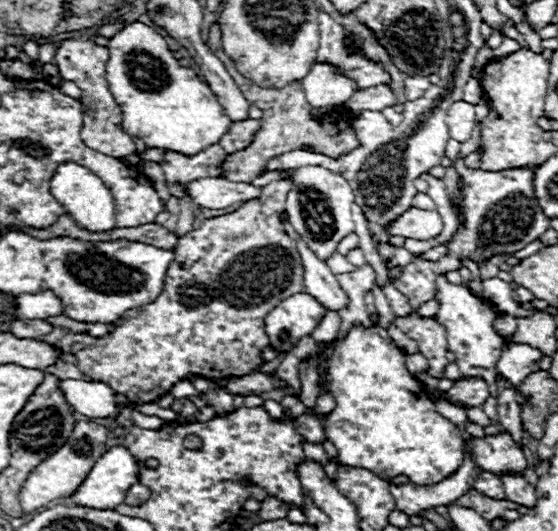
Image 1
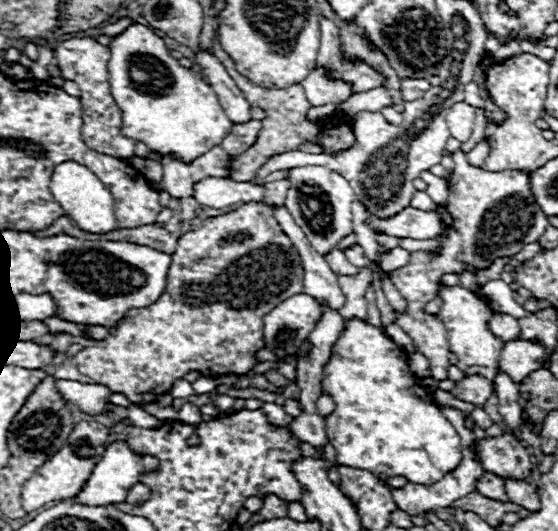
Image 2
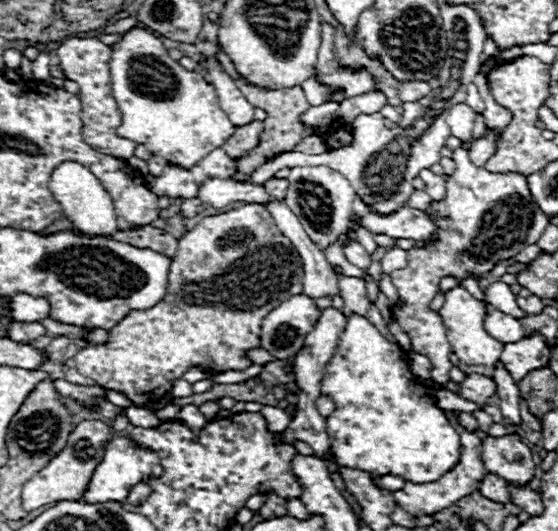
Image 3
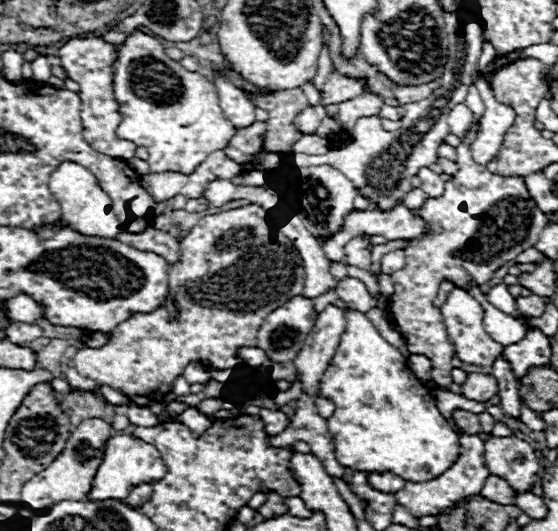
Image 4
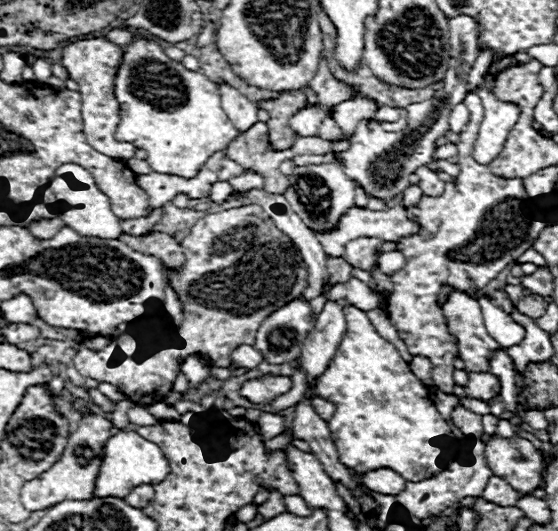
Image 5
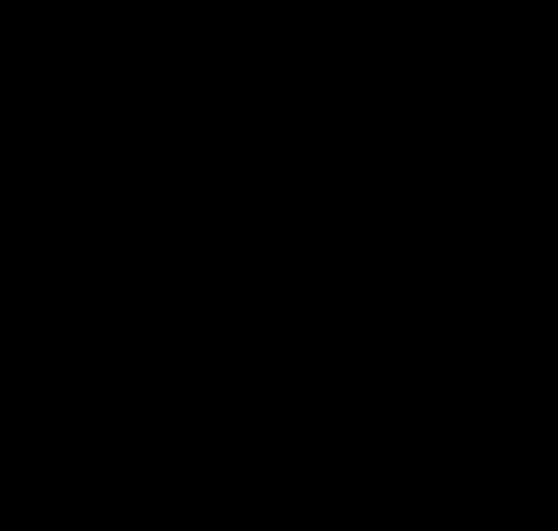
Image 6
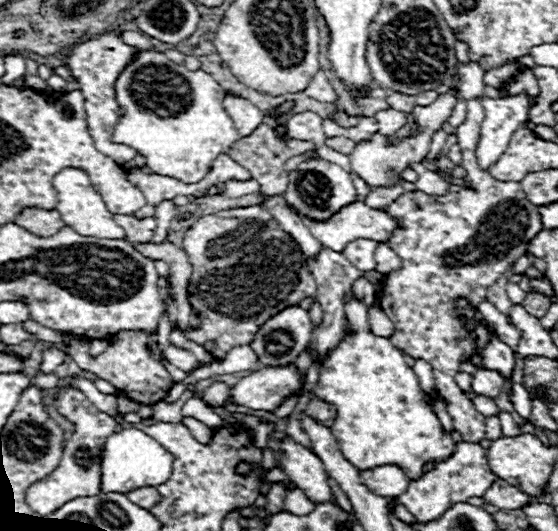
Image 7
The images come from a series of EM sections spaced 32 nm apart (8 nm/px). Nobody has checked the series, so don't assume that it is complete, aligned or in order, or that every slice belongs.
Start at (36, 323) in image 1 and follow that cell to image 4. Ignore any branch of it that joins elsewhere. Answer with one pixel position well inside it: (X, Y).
(19, 333)

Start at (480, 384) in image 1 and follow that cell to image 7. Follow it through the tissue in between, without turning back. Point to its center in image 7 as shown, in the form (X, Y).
(486, 383)

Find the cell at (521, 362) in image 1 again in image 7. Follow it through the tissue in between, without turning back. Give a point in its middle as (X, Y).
(536, 342)

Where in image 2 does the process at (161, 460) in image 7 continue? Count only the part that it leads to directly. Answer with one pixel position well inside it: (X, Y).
(119, 470)

